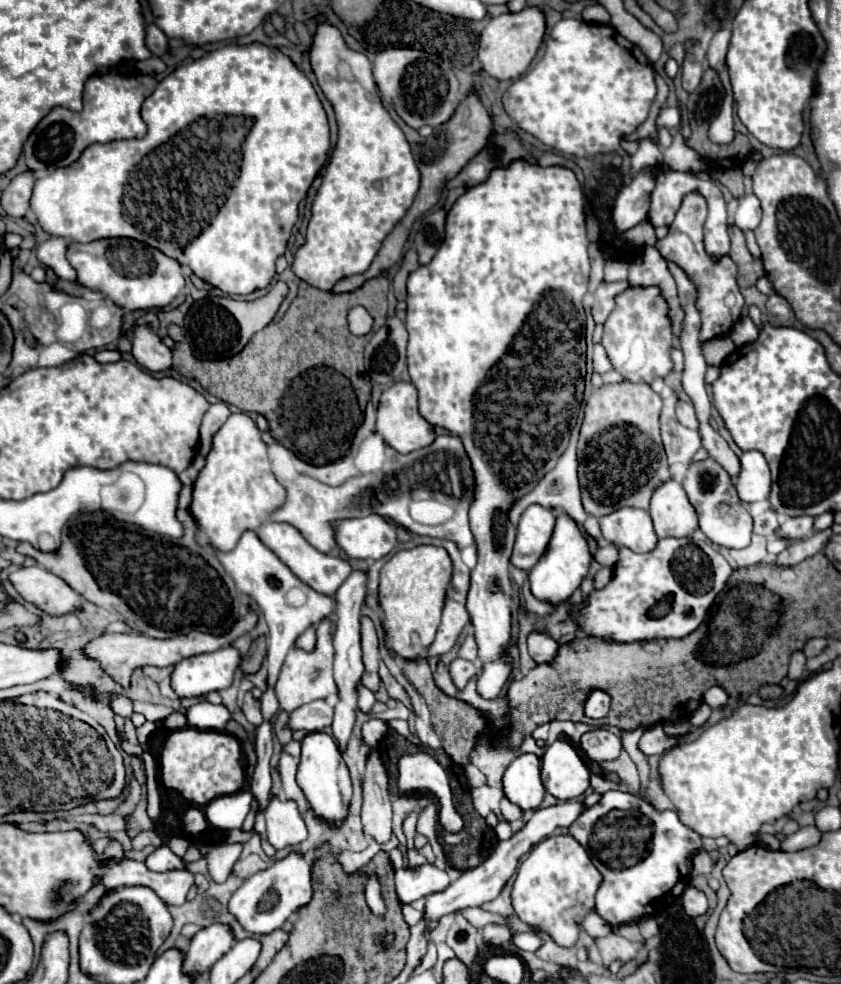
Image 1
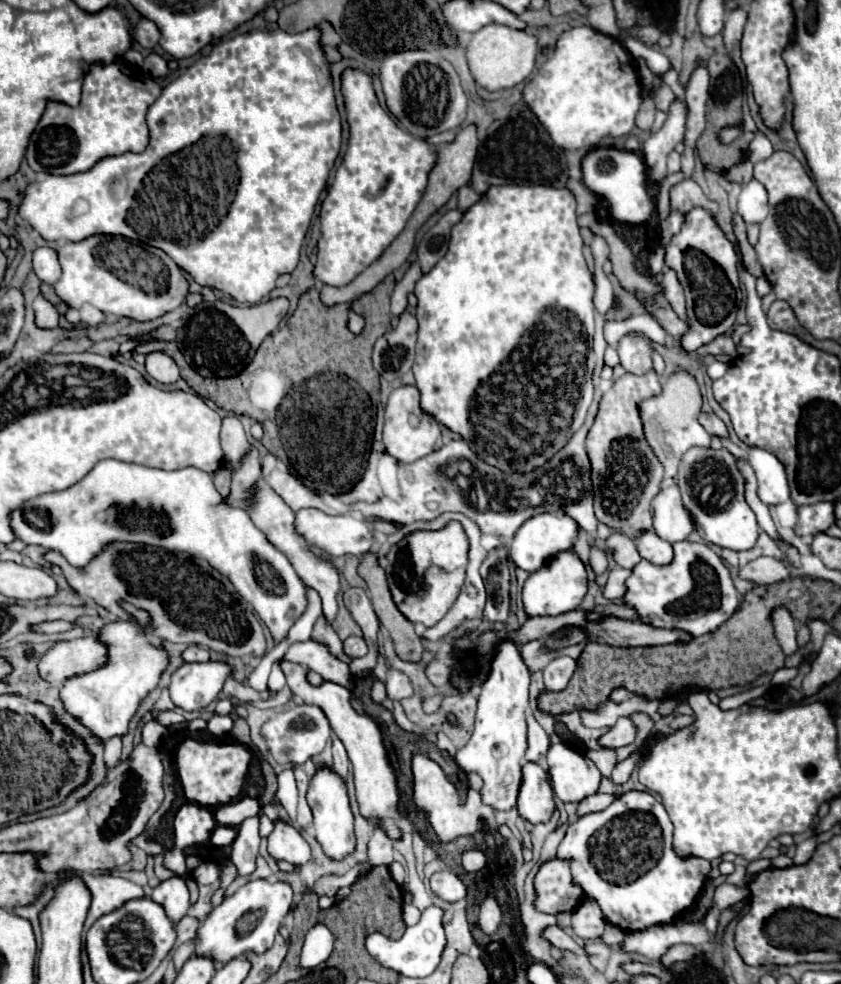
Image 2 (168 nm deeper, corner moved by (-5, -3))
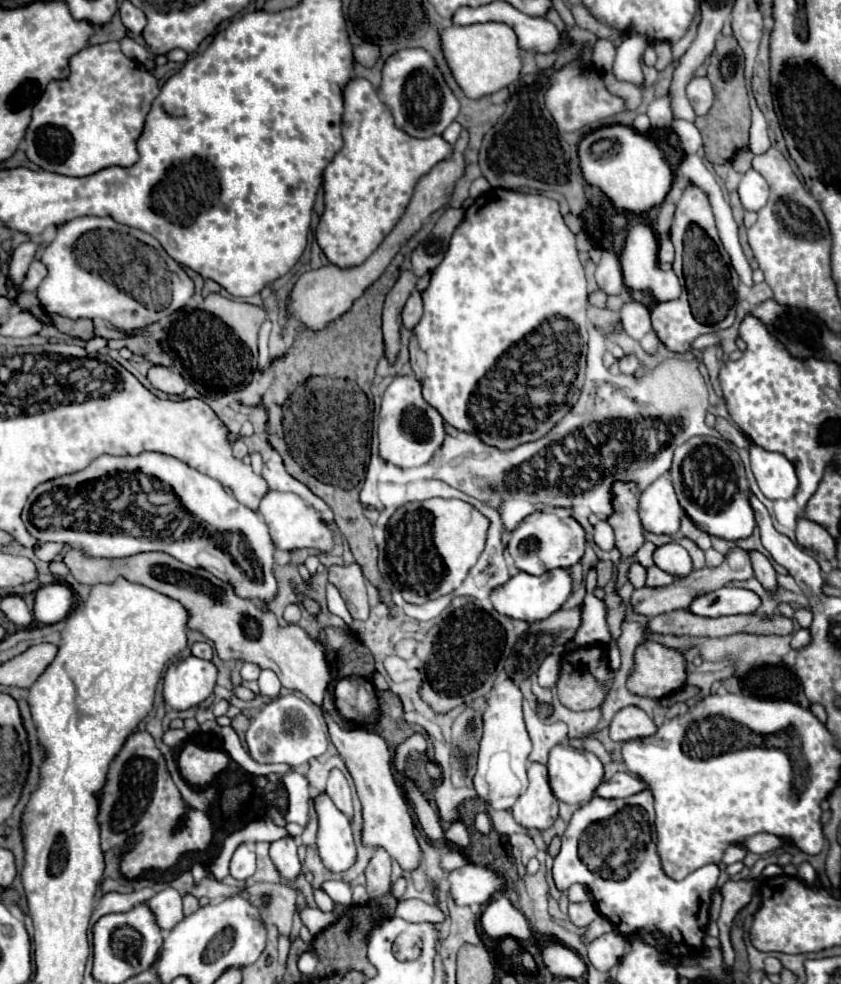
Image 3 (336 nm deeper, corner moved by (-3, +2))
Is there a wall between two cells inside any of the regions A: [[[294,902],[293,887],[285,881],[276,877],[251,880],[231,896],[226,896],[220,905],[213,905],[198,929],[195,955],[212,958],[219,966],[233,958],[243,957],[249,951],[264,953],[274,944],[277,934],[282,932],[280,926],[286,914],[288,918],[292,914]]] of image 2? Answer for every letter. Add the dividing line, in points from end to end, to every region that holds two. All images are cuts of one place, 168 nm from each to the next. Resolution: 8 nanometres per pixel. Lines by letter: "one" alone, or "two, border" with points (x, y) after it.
A: one

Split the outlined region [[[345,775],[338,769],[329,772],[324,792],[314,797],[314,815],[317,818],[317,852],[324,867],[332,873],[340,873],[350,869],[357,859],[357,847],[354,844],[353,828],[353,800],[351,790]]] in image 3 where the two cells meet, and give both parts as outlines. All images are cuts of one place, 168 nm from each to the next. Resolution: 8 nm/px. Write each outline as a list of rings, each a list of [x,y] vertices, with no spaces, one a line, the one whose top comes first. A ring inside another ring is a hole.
[[[338,769],[329,772],[328,781],[324,793],[330,797],[332,803],[336,805],[341,813],[344,813],[350,820],[353,818],[353,800],[351,799],[351,790],[345,775]]]
[[[324,792],[314,797],[313,808],[317,818],[317,852],[324,867],[332,873],[347,871],[357,859],[357,847],[354,844],[351,820],[336,808],[336,805]]]

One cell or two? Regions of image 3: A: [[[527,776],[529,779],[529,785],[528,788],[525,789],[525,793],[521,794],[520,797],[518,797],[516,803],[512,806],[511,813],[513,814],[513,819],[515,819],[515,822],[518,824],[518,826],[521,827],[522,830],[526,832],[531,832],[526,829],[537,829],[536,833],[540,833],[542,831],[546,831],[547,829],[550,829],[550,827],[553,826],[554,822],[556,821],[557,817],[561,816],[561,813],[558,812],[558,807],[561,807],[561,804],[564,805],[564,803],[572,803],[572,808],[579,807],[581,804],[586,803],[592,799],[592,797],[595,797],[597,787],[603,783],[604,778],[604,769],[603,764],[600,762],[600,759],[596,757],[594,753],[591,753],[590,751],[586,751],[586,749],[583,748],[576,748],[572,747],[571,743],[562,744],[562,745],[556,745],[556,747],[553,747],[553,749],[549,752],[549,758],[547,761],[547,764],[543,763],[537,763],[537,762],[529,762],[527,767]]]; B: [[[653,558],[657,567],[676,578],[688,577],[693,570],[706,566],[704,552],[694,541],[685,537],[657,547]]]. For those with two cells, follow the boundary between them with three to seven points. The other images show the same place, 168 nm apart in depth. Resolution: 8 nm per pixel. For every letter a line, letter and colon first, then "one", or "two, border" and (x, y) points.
A: two, border (547, 764), (548, 783), (560, 804)
B: two, border (676, 542), (687, 551), (693, 569)

